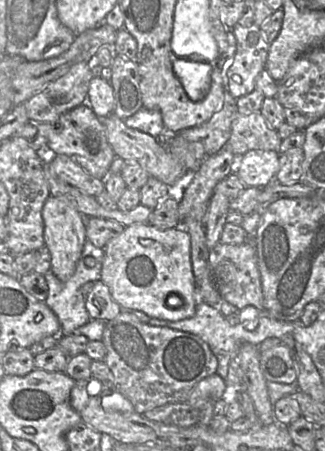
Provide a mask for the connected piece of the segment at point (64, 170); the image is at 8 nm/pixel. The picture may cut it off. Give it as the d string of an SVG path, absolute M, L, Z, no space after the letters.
M57 154L50 163L59 179L96 197L105 190L102 179L96 178L66 155Z

